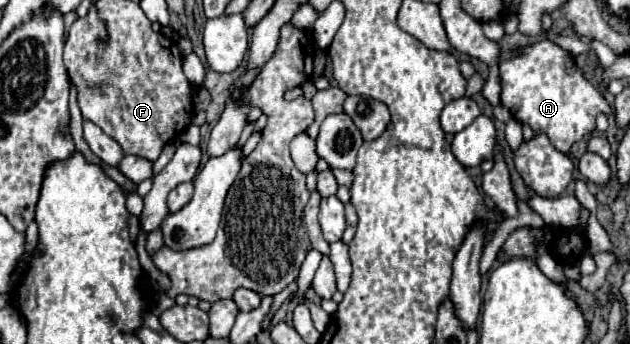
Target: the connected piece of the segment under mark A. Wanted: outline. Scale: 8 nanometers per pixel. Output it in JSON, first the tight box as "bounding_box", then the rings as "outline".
{"bounding_box":[499,40,611,154],"outline":[[[543,40],[543,42],[537,42],[529,48],[525,48],[523,54],[519,54],[511,60],[505,60],[499,66],[499,70],[501,70],[501,106],[507,108],[517,122],[529,124],[535,134],[545,134],[549,138],[549,142],[563,154],[569,152],[573,142],[581,140],[587,132],[595,130],[595,116],[599,112],[611,114],[611,106],[607,104],[605,96],[601,92],[593,90],[593,86],[583,78],[583,74],[571,62],[571,54],[553,42]]]}

